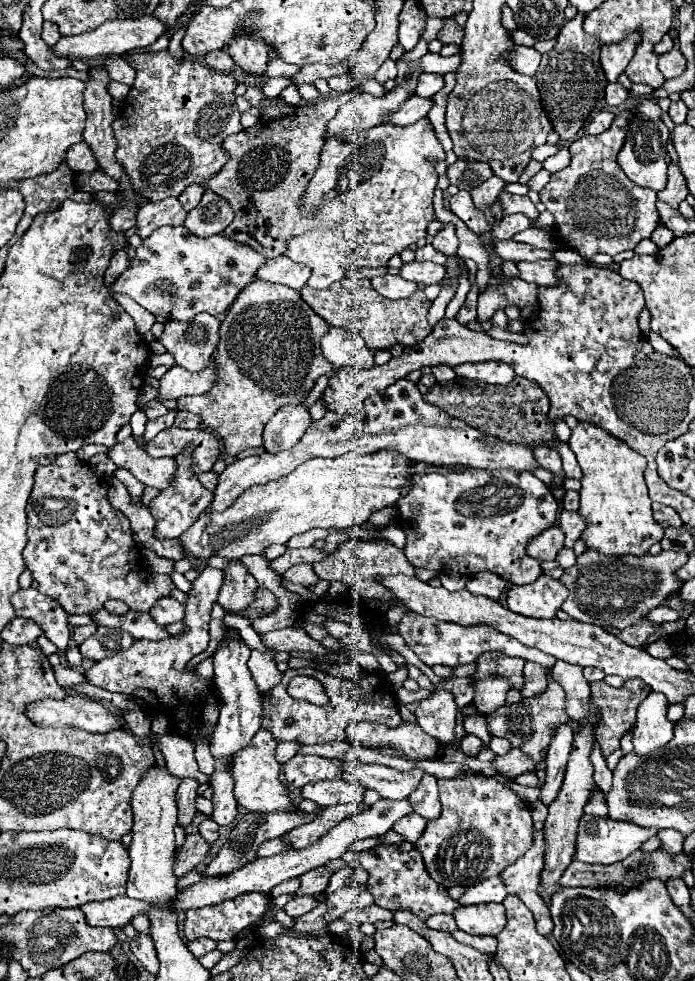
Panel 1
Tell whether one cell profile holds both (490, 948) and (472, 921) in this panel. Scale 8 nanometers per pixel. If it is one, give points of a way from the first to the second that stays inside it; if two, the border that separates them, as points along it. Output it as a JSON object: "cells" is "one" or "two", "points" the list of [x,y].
{"cells":"two","points":[[459,929],[462,930],[462,932],[467,932],[471,935],[496,937]]}

